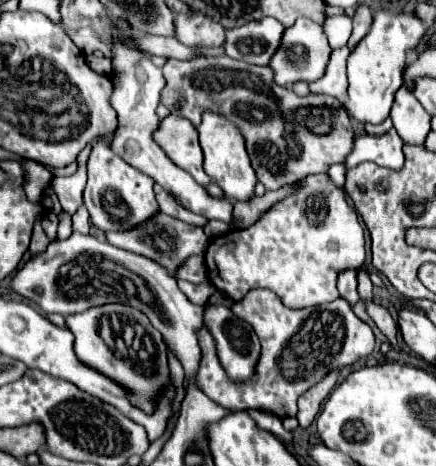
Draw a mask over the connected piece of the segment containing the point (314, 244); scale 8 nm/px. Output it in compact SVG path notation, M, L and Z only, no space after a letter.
M328 174L306 176L294 186L296 192L272 204L254 226L212 238L206 252L208 278L234 302L242 300L254 288L268 288L288 308L326 304L340 298L336 290L340 268L362 266L364 230L356 210L346 200L344 188L334 186Z

